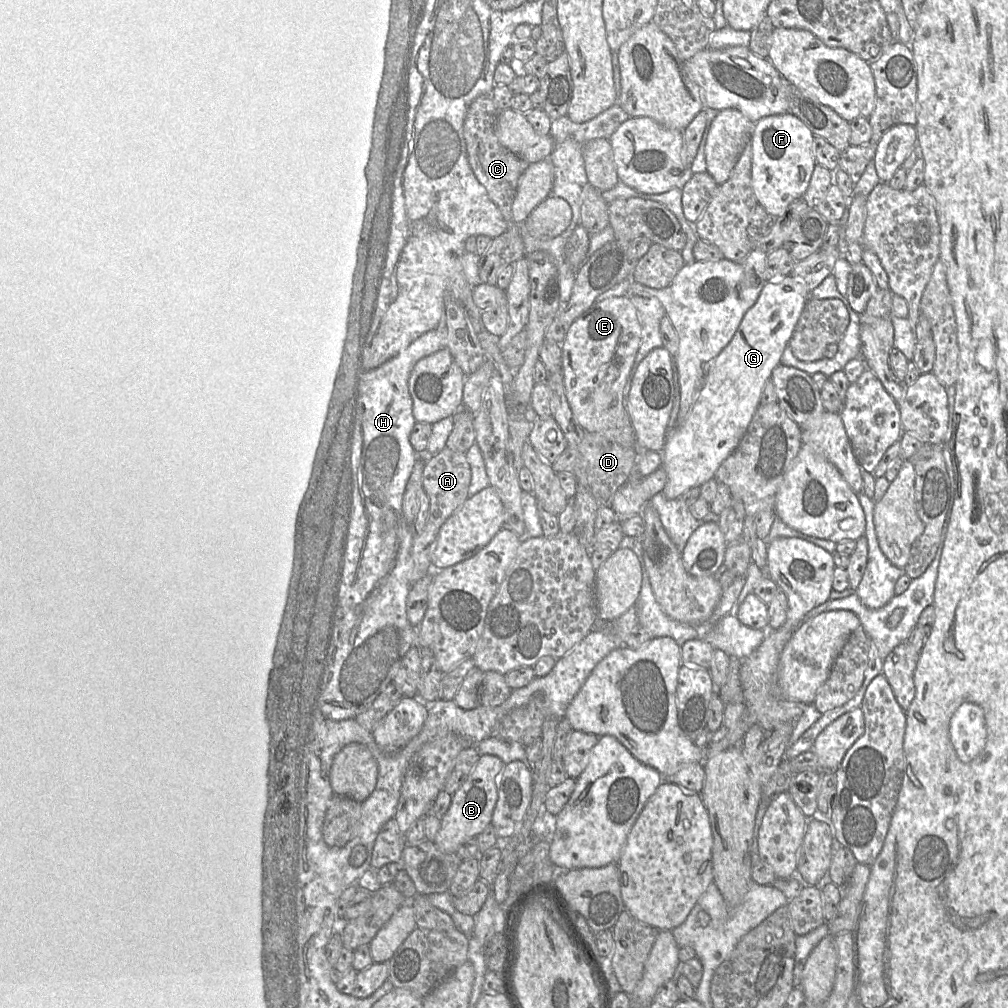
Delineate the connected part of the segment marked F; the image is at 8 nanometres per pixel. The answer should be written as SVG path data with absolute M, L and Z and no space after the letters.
M789 112L766 116L754 123L751 137L751 186L758 204L772 217L781 216L789 204L807 190L817 163L813 138L810 129Z

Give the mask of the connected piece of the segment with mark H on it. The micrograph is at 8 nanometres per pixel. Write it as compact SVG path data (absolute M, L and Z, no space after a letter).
M430 330L414 340L406 349L383 365L368 371L364 371L359 380L358 397L356 404L355 425L352 445L352 474L353 474L353 509L351 514L348 537L345 548L345 557L341 581L338 590L338 601L335 611L331 643L327 655L327 668L324 676L319 709L325 718L341 721L355 719L355 717L366 711L375 699L390 685L401 666L401 663L413 646L418 645L418 628L414 627L407 618L407 599L410 591L410 575L413 569L412 545L415 534L403 515L403 496L407 483L411 476L415 462L419 454L412 448L409 438L416 423L412 414L412 398L408 390L408 379L414 365L424 357L444 348L442 339L436 330Z

